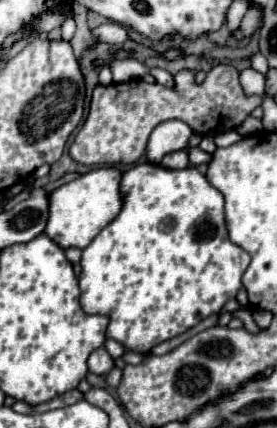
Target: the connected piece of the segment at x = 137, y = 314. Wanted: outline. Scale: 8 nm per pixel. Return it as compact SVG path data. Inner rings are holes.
M138 163L124 171L120 193L120 213L82 251L80 305L90 315L100 313L110 317L108 339L120 341L130 351L148 353L154 345L216 315L226 301L234 299L242 287L242 275L250 265L250 255L228 239L222 193L196 167L166 169L154 163Z

